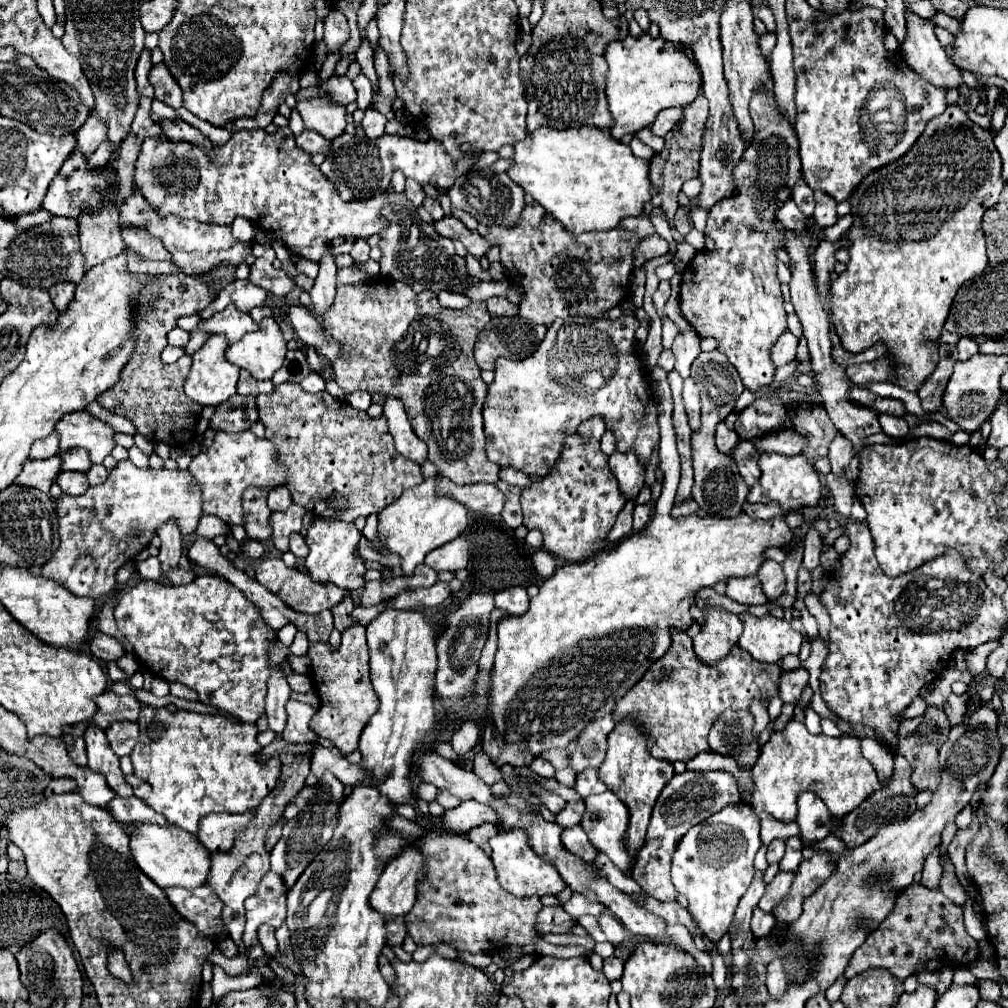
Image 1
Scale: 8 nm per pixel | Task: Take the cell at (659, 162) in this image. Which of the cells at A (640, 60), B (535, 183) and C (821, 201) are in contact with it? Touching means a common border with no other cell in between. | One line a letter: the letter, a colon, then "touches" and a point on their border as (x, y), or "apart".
A: touches (694, 99)
B: touches (650, 181)
C: apart

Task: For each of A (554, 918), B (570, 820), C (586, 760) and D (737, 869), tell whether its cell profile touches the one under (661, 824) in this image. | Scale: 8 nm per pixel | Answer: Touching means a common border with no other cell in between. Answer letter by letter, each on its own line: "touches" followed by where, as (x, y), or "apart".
A: apart
B: apart
C: apart
D: touches (684, 835)

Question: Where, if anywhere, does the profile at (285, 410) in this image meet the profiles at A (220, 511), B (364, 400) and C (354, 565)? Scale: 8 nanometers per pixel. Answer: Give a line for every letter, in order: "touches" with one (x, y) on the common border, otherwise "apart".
A: touches (279, 458)
B: touches (354, 407)
C: touches (334, 518)

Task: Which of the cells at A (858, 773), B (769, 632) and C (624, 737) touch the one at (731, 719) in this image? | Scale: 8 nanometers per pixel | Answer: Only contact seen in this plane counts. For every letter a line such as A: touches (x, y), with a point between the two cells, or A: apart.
A: touches (756, 759)
B: apart
C: apart

